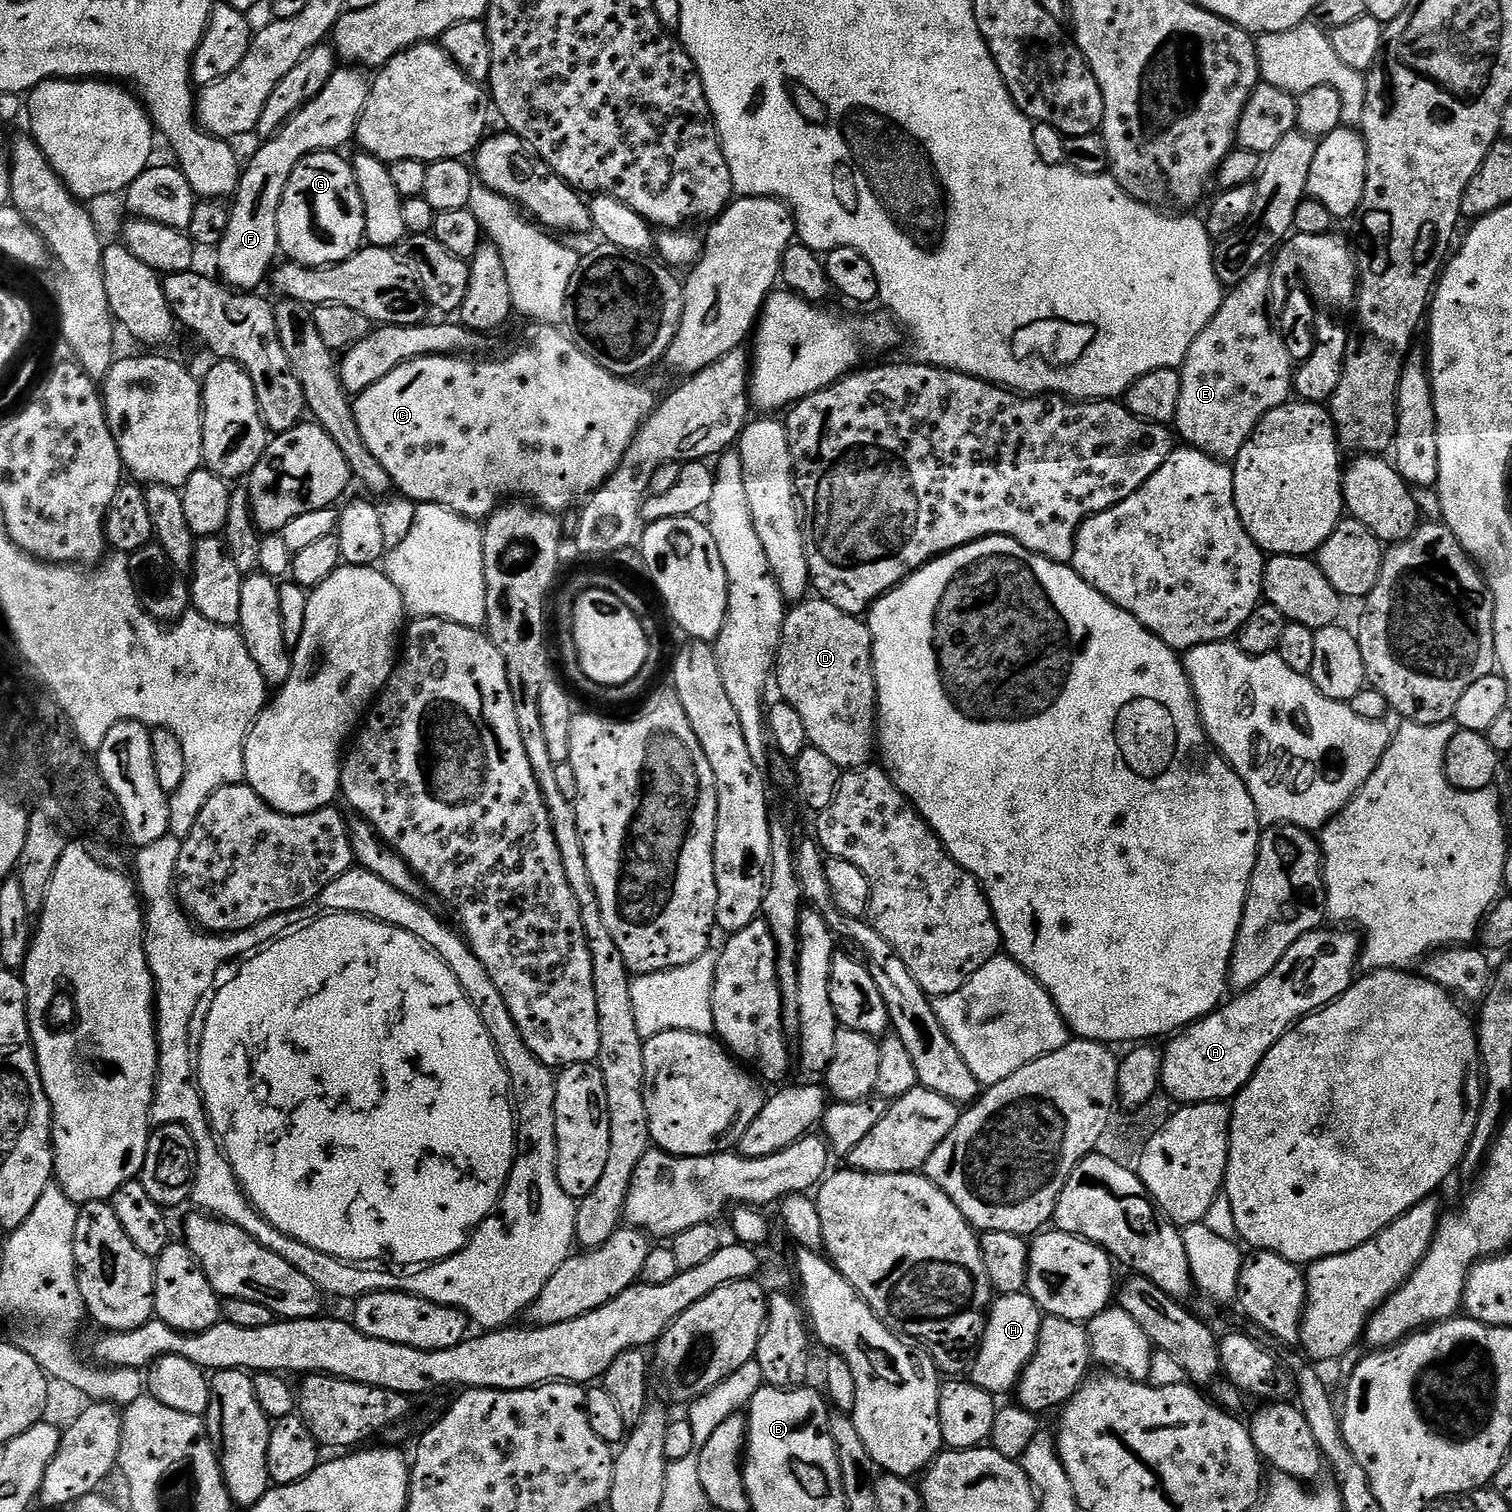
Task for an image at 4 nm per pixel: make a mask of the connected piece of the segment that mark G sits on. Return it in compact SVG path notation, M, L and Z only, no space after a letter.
M339 151L310 154L294 166L294 174L286 182L286 194L278 206L278 242L291 263L325 268L349 260L365 243L362 194L351 163L340 155Z

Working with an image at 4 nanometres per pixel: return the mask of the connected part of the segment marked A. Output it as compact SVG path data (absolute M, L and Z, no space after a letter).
M1317 930L1302 934L1286 954L1282 954L1282 962L1249 988L1248 991L1233 995L1227 1002L1221 1003L1216 1011L1188 1025L1179 1034L1173 1035L1163 1045L1160 1057L1160 1082L1163 1091L1167 1092L1177 1105L1210 1104L1228 1102L1242 1091L1250 1082L1250 1078L1258 1070L1262 1058L1283 1038L1284 1033L1294 1024L1305 1020L1310 1013L1319 1012L1327 1004L1332 1004L1347 990L1358 976L1361 941L1351 936L1351 931L1324 932Z

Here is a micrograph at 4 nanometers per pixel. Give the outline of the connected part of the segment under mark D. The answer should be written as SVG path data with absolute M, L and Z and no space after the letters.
M808 598L803 602L797 603L795 606L787 609L784 618L784 629L780 635L780 648L776 652L774 661L774 684L780 687L783 703L794 706L794 710L798 710L798 714L802 718L802 723L806 726L806 734L808 735L809 745L818 750L822 750L822 754L832 759L841 770L855 770L863 768L869 763L868 760L874 756L874 749L878 744L878 721L876 719L876 679L874 678L874 670L872 669L872 635L868 630L868 625L863 619L846 614L842 610L838 610L838 606L834 606L829 600L819 598Z

